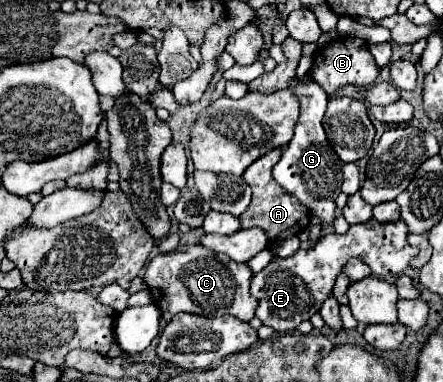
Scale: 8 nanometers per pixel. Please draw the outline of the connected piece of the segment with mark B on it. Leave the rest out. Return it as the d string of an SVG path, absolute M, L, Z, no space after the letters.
M343 37L343 39L337 39L337 41L321 47L315 53L309 75L313 77L313 81L317 81L327 91L327 95L331 95L335 89L339 89L343 85L355 85L355 87L373 85L373 81L379 75L379 67L367 49L367 41L355 39L355 37Z

